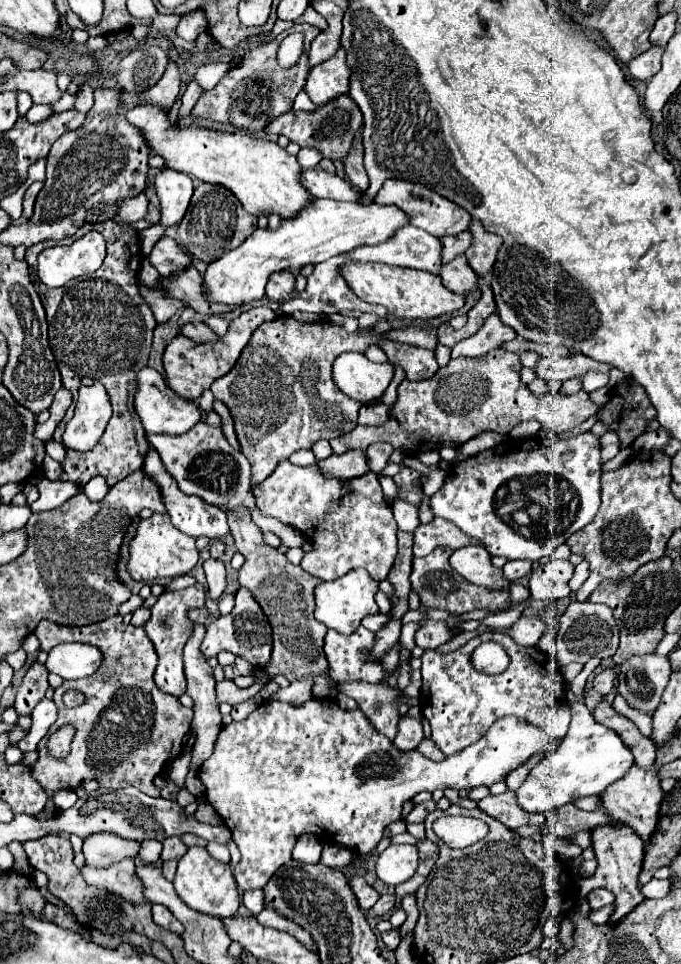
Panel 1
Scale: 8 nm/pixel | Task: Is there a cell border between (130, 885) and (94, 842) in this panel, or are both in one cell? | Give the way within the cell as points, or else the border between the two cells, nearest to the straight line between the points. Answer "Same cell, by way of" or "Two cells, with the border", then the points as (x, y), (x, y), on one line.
Two cells, with the border (86, 863), (88, 863), (90, 866), (106, 867), (110, 866), (110, 864), (113, 864), (114, 862), (121, 862), (126, 858), (136, 859)

